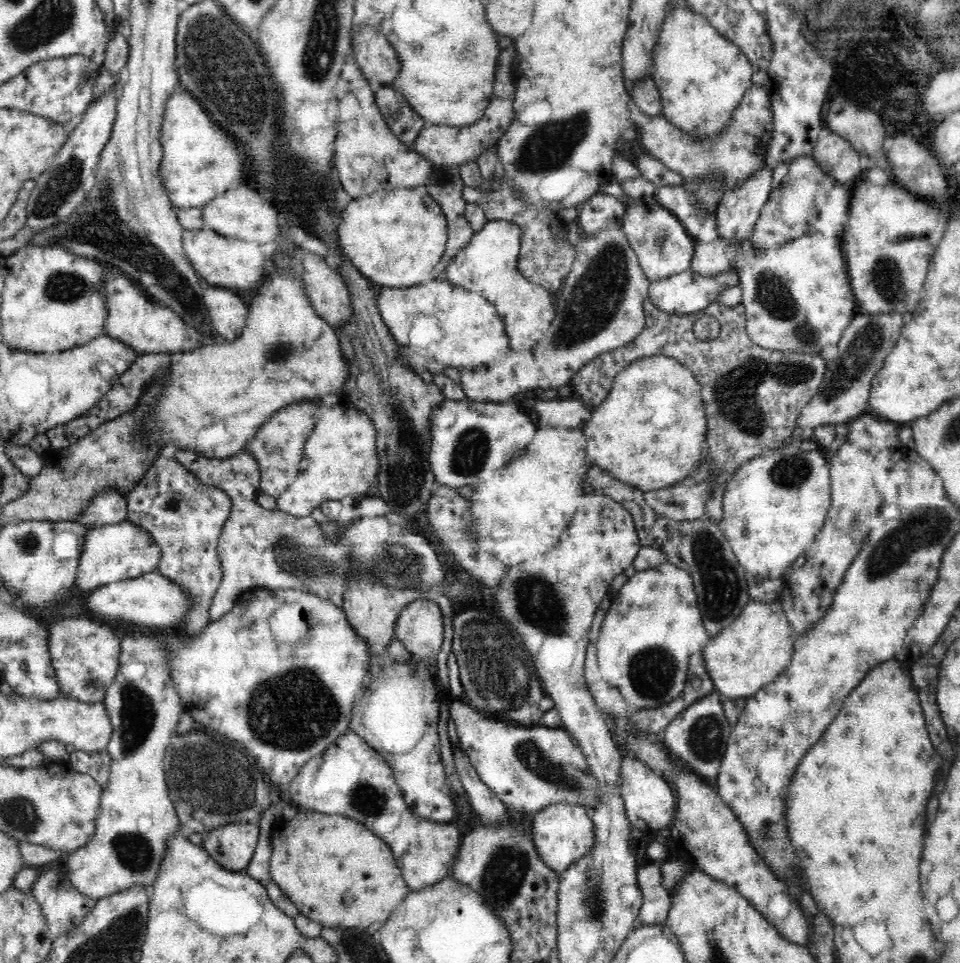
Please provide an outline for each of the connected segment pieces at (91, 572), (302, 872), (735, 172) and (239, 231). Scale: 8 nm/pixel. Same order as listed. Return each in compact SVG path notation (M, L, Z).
M128 520L89 529L85 534L83 548L80 550L76 577L78 591L85 595L102 585L136 578L157 570L161 559L161 548L155 542L142 549L136 548L136 540L142 532L143 528L135 526Z
M297 812L291 820L279 818L272 833L269 874L301 914L322 926L342 926L376 936L393 910L411 892L396 864L391 848L361 822L317 812Z
M752 85L732 112L732 118L720 136L708 140L692 138L690 134L684 134L683 130L670 124L663 115L658 115L650 117L650 122L644 126L637 127L637 139L668 169L680 173L684 183L710 182L710 178L717 178L723 183L723 191L732 190L744 184L756 169L766 165L765 154L773 133L772 119L772 105L766 86Z
M242 184L236 190L228 190L224 195L214 198L203 207L206 228L218 234L242 241L256 242L260 246L277 242L280 231L280 213L274 203L268 204L252 186Z

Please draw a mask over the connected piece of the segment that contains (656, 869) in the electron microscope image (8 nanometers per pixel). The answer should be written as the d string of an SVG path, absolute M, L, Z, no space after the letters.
M652 862L638 870L638 886L643 894L643 905L638 923L662 925L671 909L671 889L662 886L659 863Z

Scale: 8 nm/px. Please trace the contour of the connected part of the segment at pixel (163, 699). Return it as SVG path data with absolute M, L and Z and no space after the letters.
M125 634L120 643L120 668L103 700L114 729L105 749L111 756L109 781L103 788L95 833L84 846L63 858L63 869L69 874L71 883L95 901L132 885L144 885L152 890L167 842L181 826L168 793L163 762L184 710L172 681L170 659L163 648L164 643L163 638L157 638L155 634Z

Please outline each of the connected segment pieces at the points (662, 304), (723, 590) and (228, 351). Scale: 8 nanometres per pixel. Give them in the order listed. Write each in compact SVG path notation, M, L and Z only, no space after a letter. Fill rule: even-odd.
M692 269L685 270L680 274L668 278L662 278L651 282L649 297L652 303L668 315L692 314L704 310L711 302L717 300L717 294L726 287L739 284L737 270L726 270L722 274L716 274L712 278L704 278Z
M588 459L587 463L589 483L594 487L595 492L609 496L612 500L619 502L624 508L629 510L641 546L652 546L662 552L668 552L666 556L668 556L672 564L680 566L682 570L686 570L688 574L691 574L696 594L698 594L698 606L700 606L701 617L703 618L703 623L708 634L714 637L720 630L730 626L730 624L738 618L744 606L746 606L751 599L748 596L748 572L738 562L736 555L729 545L728 539L721 530L720 523L716 524L707 518L693 520L694 531L692 535L688 534L686 536L680 531L680 521L675 521L666 517L660 518L659 514L645 501L644 493L641 490L638 490L638 488L632 486L630 483L618 480L607 470L601 469L599 466L594 466L592 462L590 462L590 459Z
M268 266L258 295L248 306L247 324L239 336L228 344L212 340L196 350L184 352L172 362L168 384L154 404L156 408L146 416L146 435L156 439L163 454L184 448L194 449L207 458L230 458L245 449L263 422L278 409L342 390L349 372L341 354L340 339L335 329L316 315L305 295L304 285L295 274ZM278 370L294 372L294 376L282 382L272 380Z

